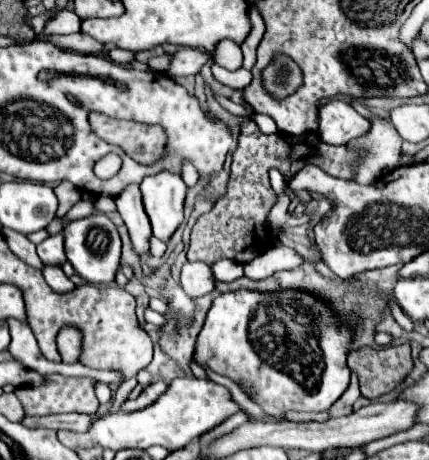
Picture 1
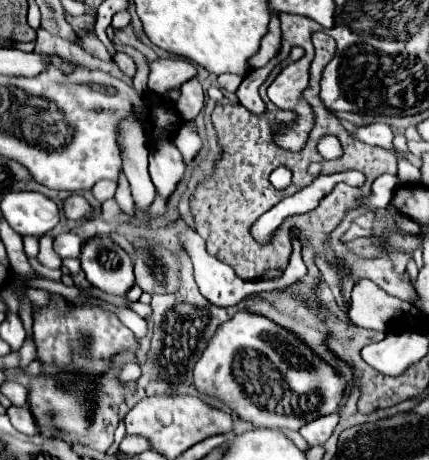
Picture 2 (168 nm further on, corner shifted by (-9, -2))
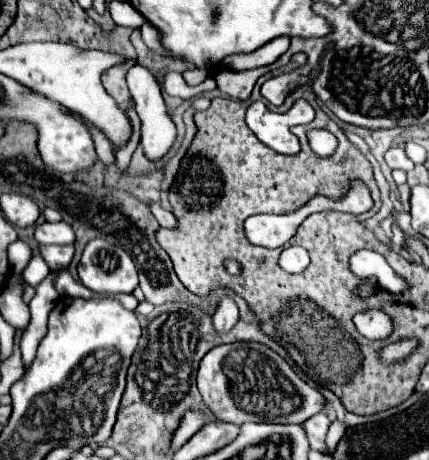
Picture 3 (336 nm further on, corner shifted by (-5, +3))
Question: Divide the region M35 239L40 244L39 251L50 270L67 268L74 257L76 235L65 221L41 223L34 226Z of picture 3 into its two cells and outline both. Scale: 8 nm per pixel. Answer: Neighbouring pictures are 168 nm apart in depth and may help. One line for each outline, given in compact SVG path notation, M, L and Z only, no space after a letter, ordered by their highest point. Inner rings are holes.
M45 221L34 228L35 239L40 245L67 246L74 245L76 241L74 230L65 221Z
M40 245L38 250L46 264L49 264L50 270L67 268L74 257L74 245Z

